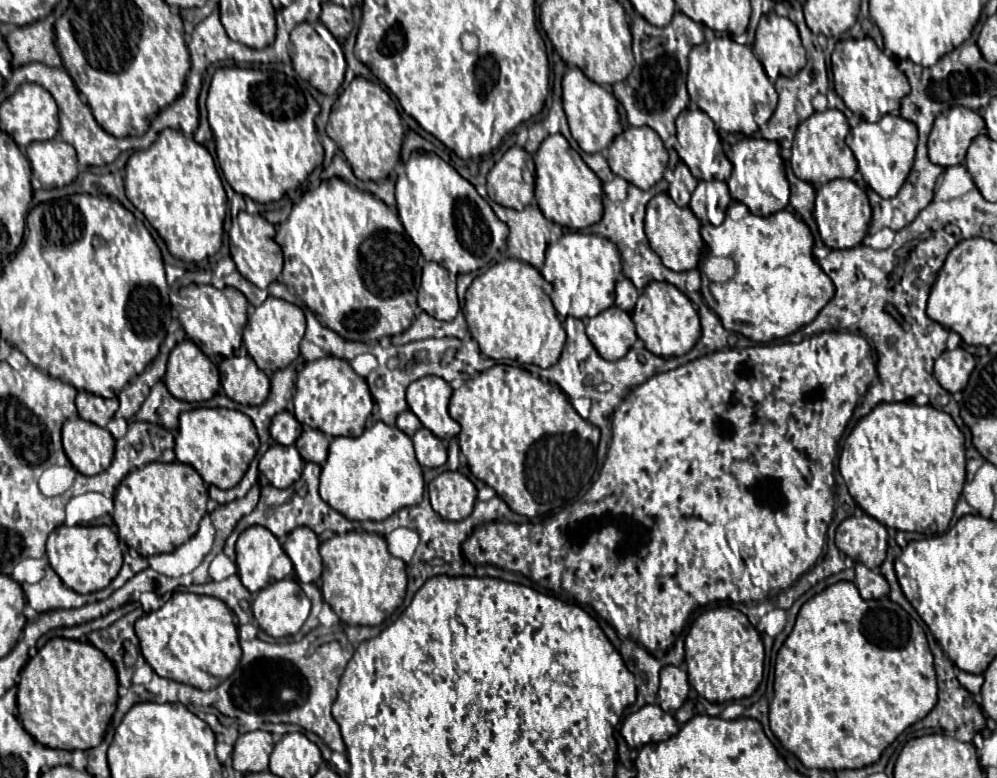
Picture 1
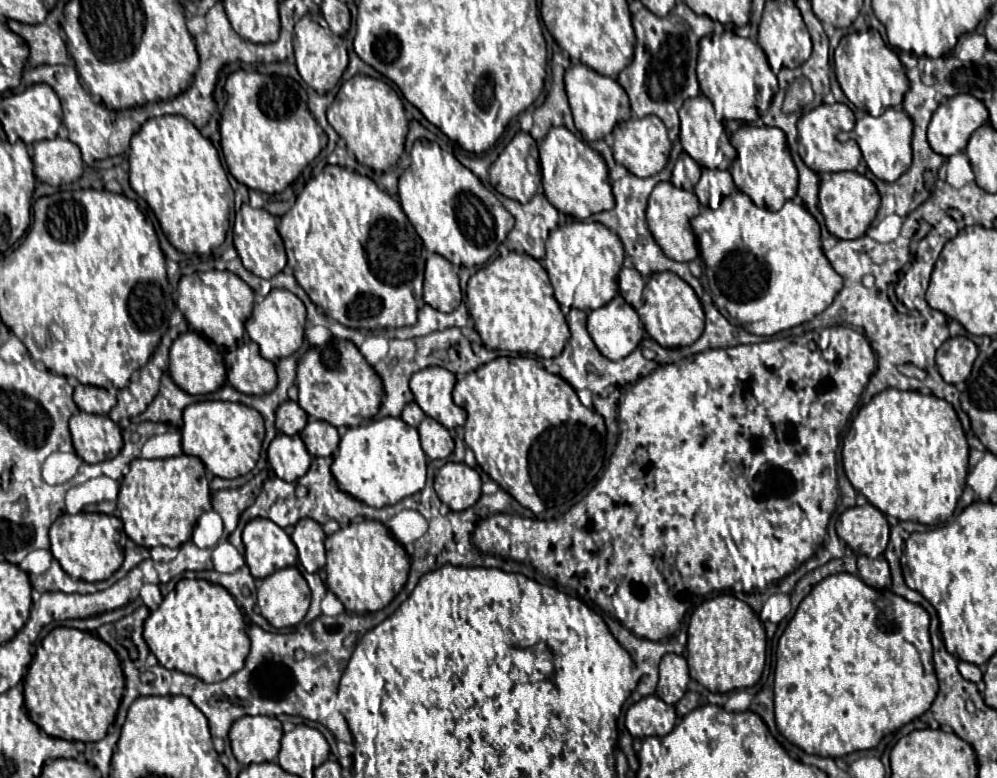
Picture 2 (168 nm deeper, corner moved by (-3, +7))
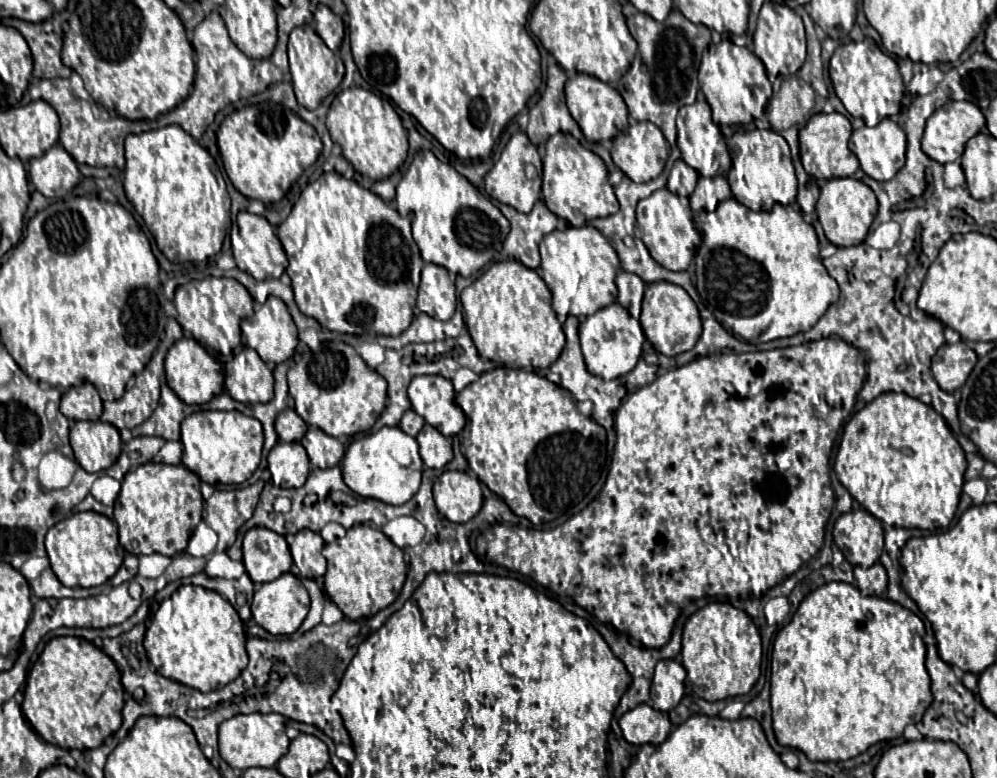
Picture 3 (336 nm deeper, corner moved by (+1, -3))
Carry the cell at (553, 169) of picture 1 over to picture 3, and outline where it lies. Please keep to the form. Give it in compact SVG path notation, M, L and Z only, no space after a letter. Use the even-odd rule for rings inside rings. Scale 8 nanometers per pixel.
M563 132L551 136L545 144L543 202L555 216L567 220L571 226L585 226L595 218L605 218L619 212L619 202L613 186L607 182L607 168L603 160Z

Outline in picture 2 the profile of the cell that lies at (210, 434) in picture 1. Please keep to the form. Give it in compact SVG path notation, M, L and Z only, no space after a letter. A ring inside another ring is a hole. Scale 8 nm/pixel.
M205 400L195 402L183 410L181 436L183 452L189 456L197 456L205 464L207 472L219 478L237 478L255 468L265 438L265 426L263 416L259 416L255 408L239 402Z

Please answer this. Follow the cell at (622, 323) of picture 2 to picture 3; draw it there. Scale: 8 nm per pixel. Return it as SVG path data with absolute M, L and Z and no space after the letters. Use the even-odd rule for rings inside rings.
M617 302L589 316L579 326L579 336L581 336L581 348L587 370L603 380L613 380L633 370L633 366L641 356L641 346L645 342L641 324L635 318L631 318L631 314L627 314L627 310Z

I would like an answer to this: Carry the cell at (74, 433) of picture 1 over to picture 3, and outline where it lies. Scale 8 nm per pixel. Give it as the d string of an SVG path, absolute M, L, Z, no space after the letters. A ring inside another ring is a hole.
M75 422L69 430L75 460L85 472L101 472L113 466L121 454L121 438L115 426L97 422Z

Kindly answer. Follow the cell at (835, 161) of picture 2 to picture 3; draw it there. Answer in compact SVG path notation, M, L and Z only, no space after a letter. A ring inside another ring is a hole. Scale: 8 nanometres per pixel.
M831 112L811 116L811 120L799 132L799 156L807 174L811 174L817 180L853 176L859 168L859 160L849 150L849 138L851 138L851 122L843 114Z

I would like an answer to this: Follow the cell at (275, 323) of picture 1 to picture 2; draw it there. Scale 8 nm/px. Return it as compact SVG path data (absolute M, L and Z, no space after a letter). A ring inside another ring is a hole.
M273 288L261 302L255 304L253 314L245 322L245 330L251 336L251 340L259 344L261 356L271 362L277 362L285 356L291 356L301 346L305 330L305 306L293 292Z

